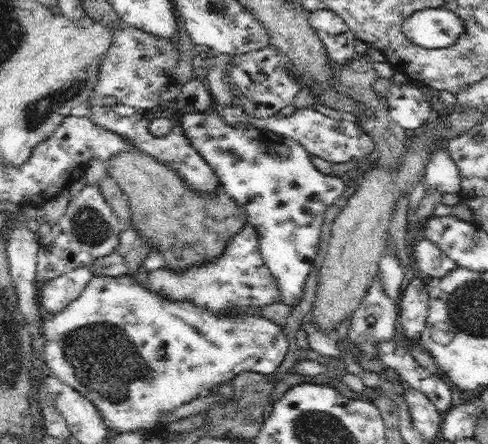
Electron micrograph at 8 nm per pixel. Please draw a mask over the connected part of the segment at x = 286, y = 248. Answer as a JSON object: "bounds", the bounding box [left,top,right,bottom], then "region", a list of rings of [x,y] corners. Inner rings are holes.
{"bounds":[173,109,345,306],"region":[[[179,109],[173,120],[183,128],[188,142],[197,149],[199,156],[215,171],[225,193],[245,209],[247,223],[257,227],[260,253],[271,275],[277,281],[280,300],[289,306],[297,306],[303,298],[305,280],[314,266],[313,260],[321,242],[319,238],[324,212],[345,192],[345,184],[340,175],[321,173],[311,163],[311,155],[301,143],[266,129],[232,128],[223,118],[209,111],[180,112]]]}

